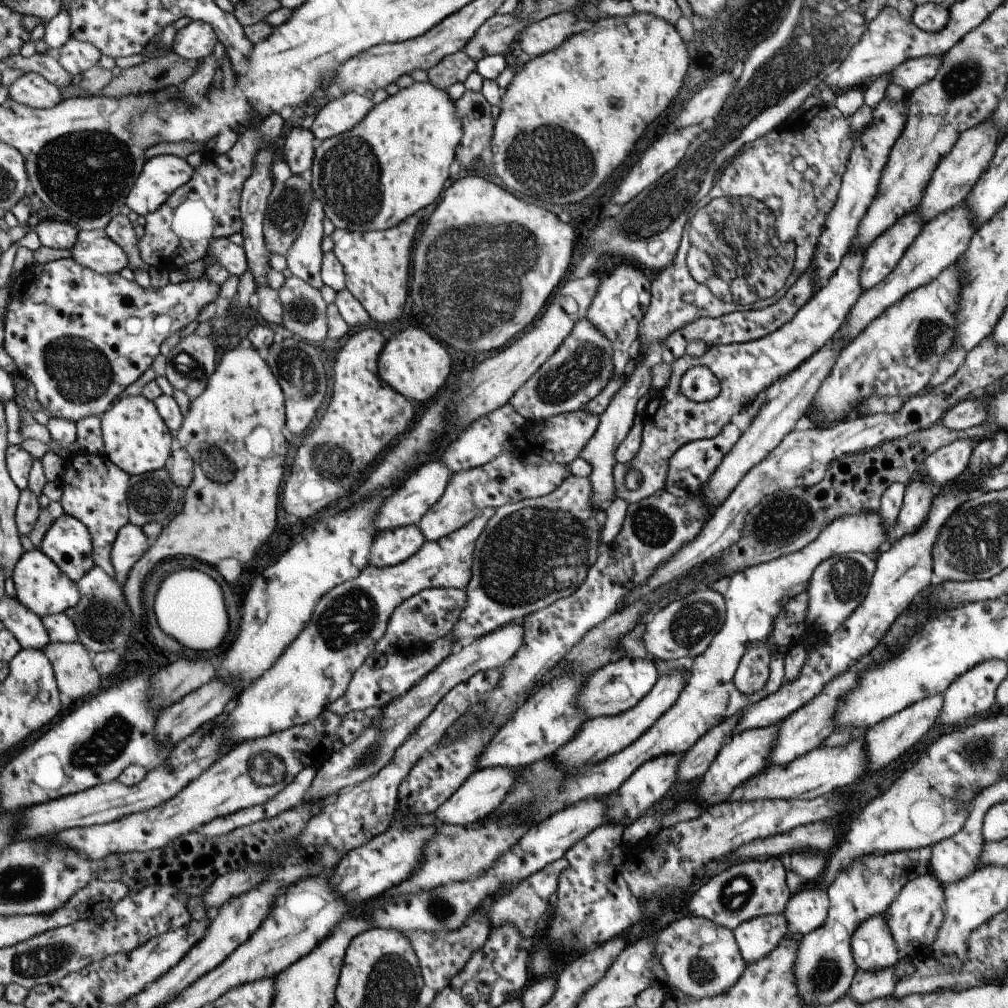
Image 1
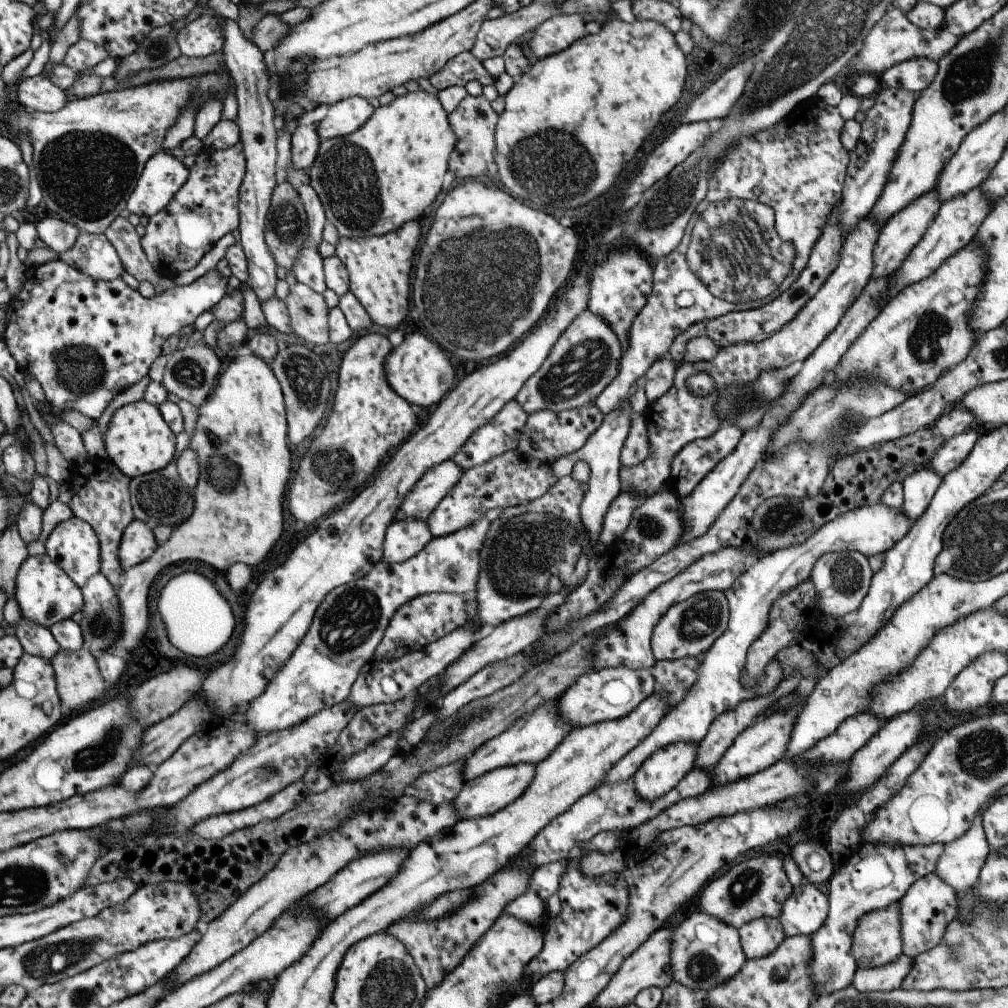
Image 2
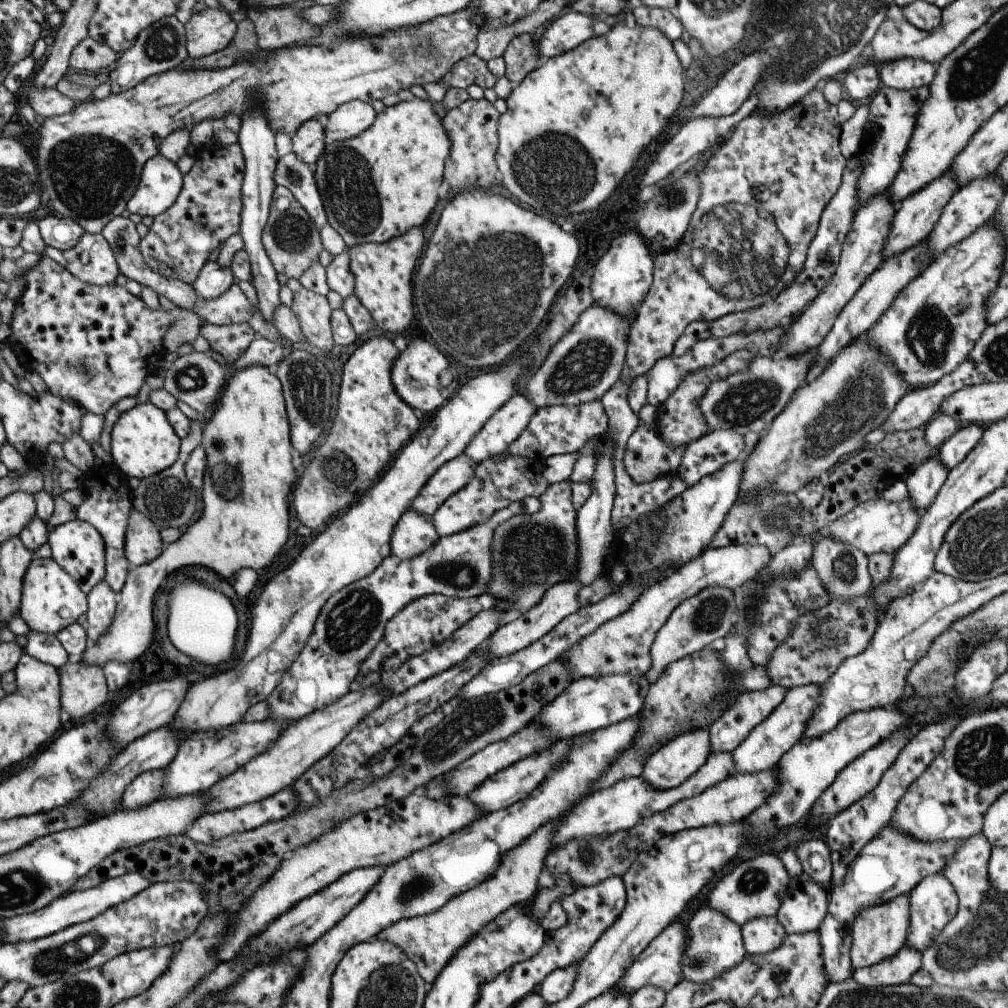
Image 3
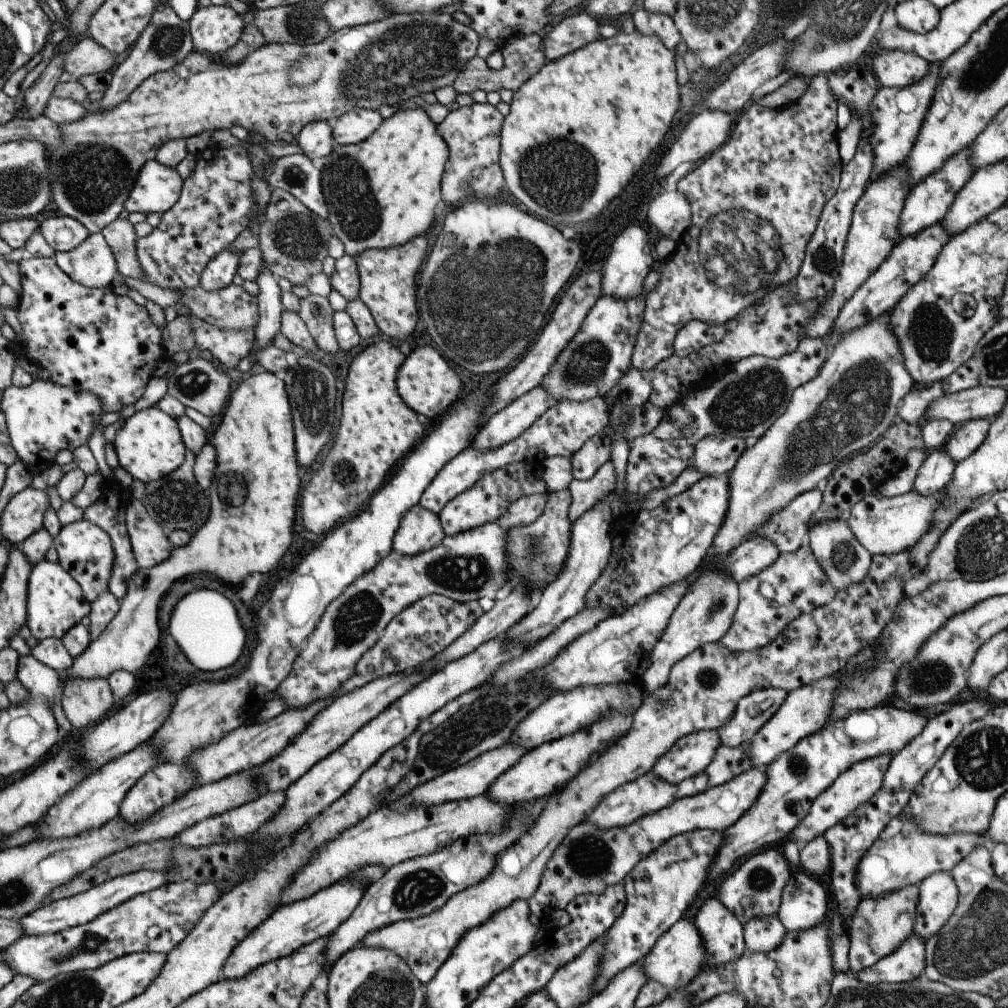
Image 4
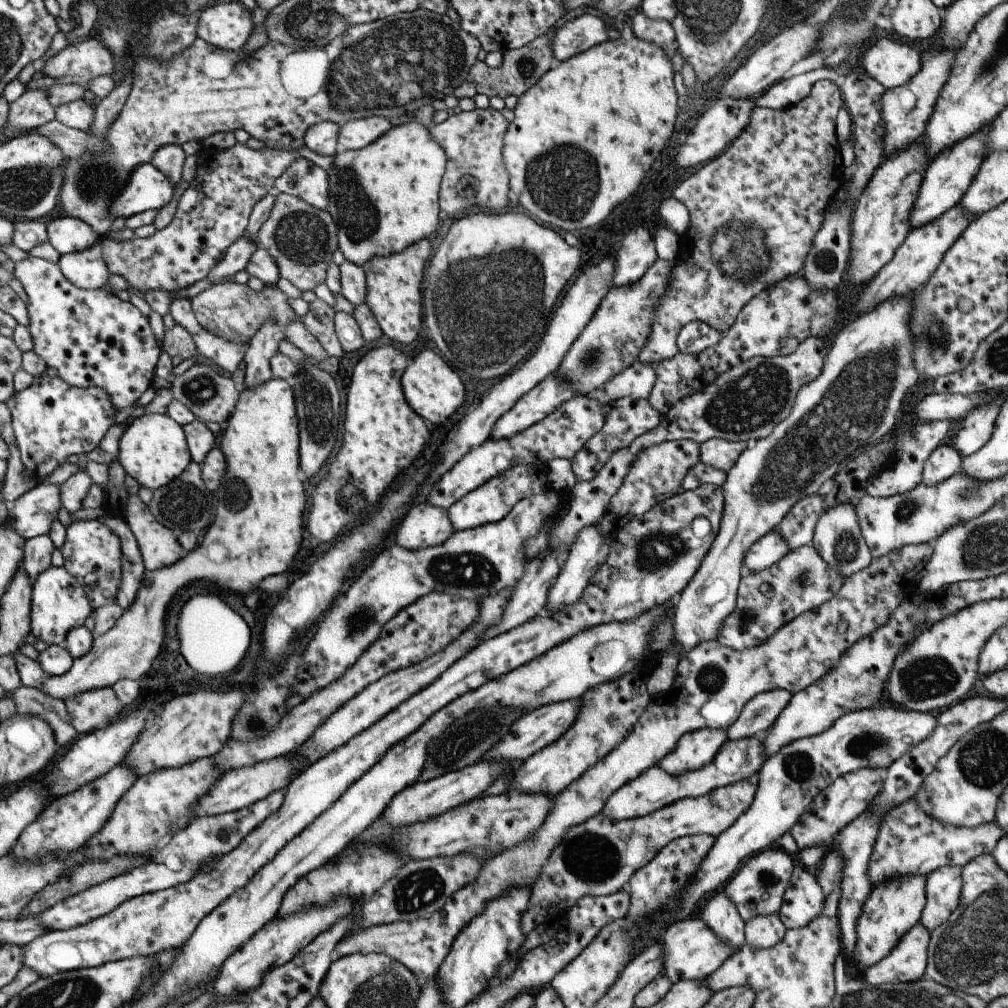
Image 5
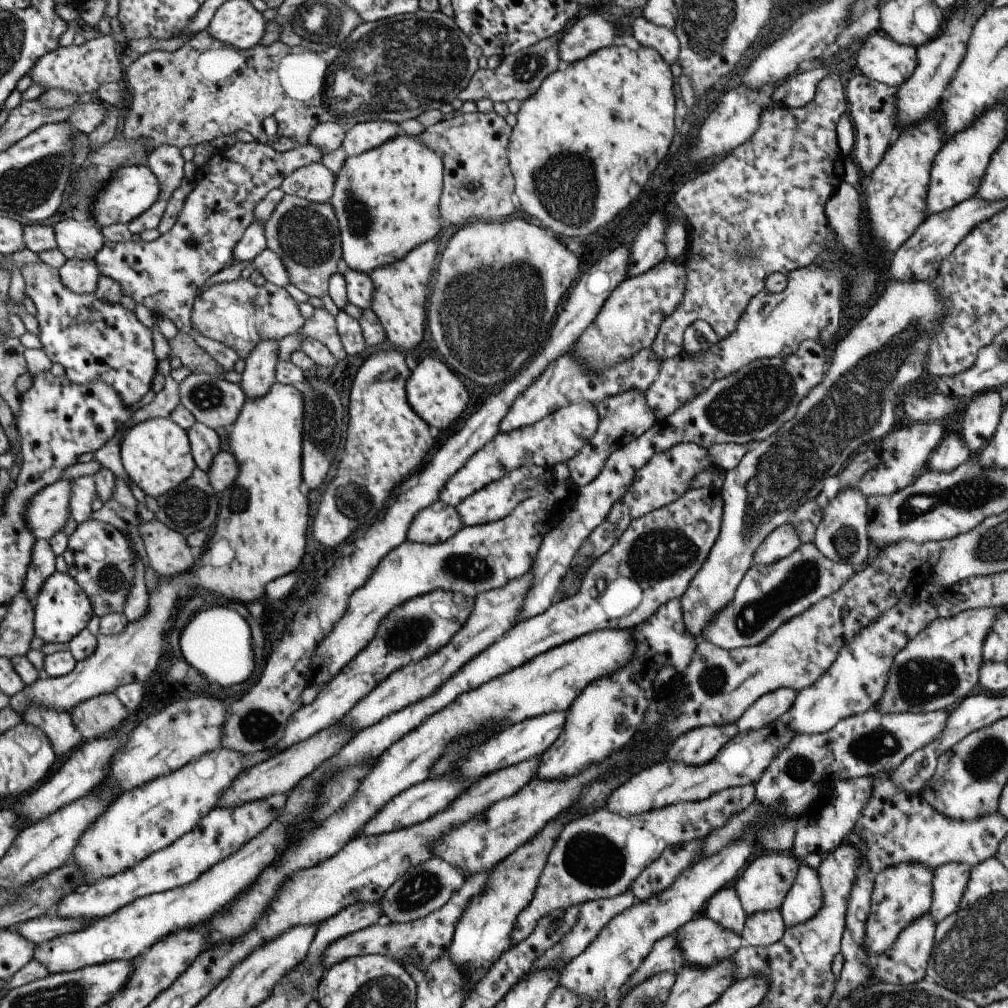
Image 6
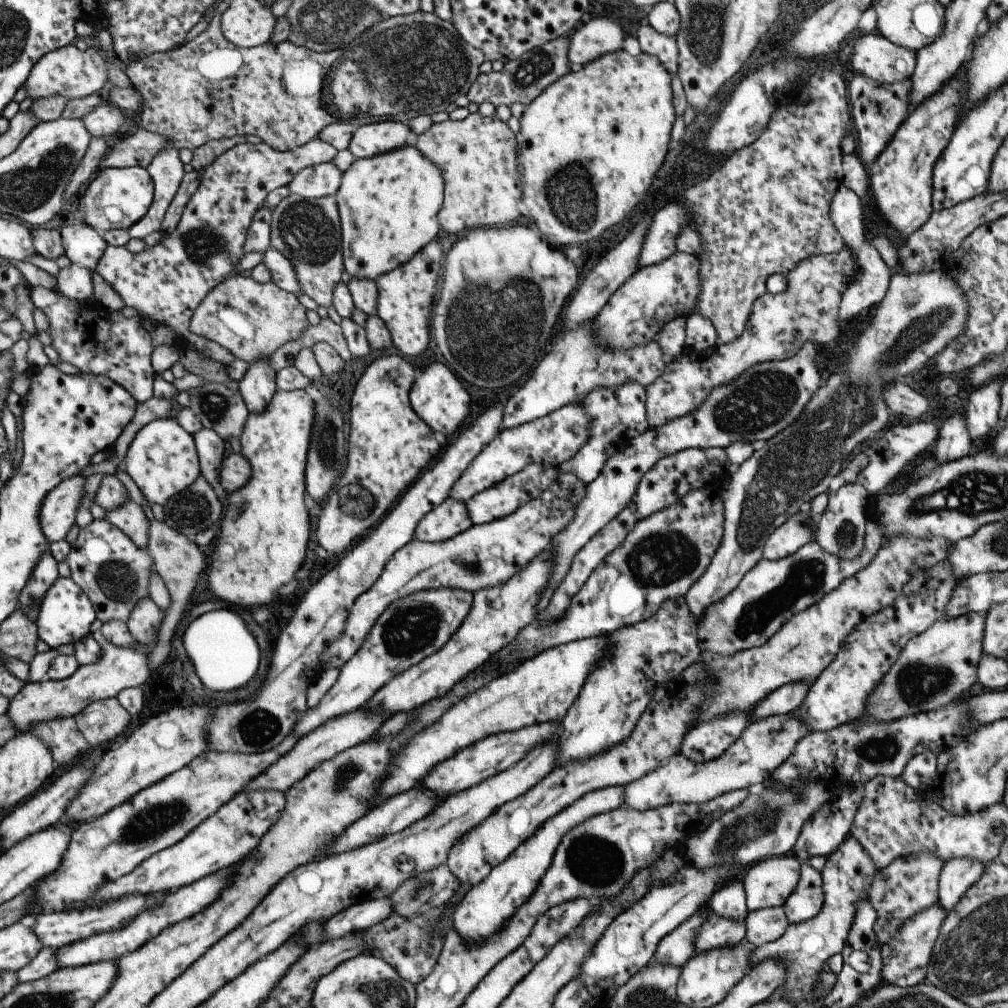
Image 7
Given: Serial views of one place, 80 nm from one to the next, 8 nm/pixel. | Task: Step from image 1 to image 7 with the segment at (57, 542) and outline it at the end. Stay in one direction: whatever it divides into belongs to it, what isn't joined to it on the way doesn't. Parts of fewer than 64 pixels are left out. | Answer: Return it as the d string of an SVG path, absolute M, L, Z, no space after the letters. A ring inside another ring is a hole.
M95 519L85 528L78 530L78 535L73 544L70 544L69 552L64 558L70 570L70 579L85 593L89 602L93 605L97 620L102 623L107 621L126 622L130 610L141 600L147 599L147 584L153 570L154 562L147 549L139 548L133 541L112 525L108 520Z

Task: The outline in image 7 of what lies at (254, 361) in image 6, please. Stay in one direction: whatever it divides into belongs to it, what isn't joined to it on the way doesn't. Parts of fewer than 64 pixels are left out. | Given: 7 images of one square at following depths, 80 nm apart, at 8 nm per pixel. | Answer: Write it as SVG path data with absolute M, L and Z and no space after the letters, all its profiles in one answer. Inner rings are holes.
M267 359L255 361L238 382L238 393L245 403L248 414L263 413L276 391L274 373Z

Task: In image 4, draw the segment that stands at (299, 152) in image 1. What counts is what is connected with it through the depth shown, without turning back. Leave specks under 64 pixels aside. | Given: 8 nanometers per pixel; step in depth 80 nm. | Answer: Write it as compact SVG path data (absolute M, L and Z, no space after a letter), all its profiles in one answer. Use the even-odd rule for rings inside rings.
M325 121L306 124L298 133L296 142L303 154L311 160L319 156L327 156L332 150L332 128Z

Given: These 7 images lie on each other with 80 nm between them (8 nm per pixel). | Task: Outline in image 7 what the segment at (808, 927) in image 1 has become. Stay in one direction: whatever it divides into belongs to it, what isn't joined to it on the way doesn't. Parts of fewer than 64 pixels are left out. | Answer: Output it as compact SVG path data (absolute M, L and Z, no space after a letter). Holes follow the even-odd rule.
M807 861L800 864L800 878L795 889L782 905L788 923L810 920L820 911L823 903L820 872L816 872Z

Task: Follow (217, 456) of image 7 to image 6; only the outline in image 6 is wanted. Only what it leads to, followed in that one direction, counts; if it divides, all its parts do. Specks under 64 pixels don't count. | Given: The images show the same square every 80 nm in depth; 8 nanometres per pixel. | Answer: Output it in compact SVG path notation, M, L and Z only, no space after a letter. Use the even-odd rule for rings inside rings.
M197 422L185 432L195 466L207 473L214 454L220 451L219 435L208 426Z

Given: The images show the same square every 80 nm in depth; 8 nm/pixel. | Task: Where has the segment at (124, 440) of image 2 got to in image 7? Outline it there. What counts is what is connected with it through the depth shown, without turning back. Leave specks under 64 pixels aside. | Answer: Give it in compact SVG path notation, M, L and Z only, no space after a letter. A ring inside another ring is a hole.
M173 419L148 422L133 437L121 468L133 480L149 505L162 506L183 489L187 489L200 475L193 437Z

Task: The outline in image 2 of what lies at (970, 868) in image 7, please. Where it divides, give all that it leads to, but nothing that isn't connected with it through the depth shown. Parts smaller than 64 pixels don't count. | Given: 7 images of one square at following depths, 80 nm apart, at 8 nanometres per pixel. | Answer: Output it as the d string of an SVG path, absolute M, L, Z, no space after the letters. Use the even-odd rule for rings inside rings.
M934 873L915 880L899 898L899 936L901 952L912 960L915 956L934 948L943 936L944 928L955 919L955 896L953 890L941 882Z

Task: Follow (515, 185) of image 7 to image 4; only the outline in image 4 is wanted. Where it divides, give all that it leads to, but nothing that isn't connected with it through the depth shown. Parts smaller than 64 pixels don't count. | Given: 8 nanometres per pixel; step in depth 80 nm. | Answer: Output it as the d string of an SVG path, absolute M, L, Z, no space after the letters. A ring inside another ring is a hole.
M471 103L448 112L443 121L436 124L436 131L448 148L448 157L440 180L440 198L445 205L459 206L463 200L472 198L498 200L504 188L498 159L503 119L504 116L495 109L494 104Z

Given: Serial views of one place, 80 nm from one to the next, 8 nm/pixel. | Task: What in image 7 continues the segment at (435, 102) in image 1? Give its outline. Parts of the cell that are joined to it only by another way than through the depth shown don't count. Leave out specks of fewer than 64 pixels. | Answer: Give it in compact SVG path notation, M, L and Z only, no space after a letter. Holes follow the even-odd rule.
M406 145L401 149L396 149L388 153L383 153L366 159L355 159L351 166L342 174L339 188L334 192L335 202L338 208L338 217L340 220L339 230L342 247L342 265L351 279L369 279L375 281L377 277L396 269L399 265L407 262L416 252L419 252L425 245L428 245L439 232L439 225L436 214L443 204L443 183L439 169L429 162L414 147Z

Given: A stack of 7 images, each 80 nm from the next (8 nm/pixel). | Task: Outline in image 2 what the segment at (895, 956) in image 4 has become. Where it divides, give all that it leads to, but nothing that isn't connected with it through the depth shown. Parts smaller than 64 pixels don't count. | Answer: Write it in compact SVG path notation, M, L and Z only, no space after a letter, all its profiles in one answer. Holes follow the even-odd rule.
M902 953L896 960L885 964L885 966L857 967L853 974L851 986L859 994L895 990L901 985L905 974L911 970L912 964L913 960Z

